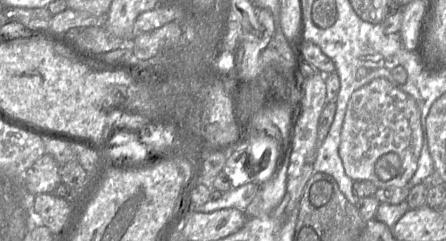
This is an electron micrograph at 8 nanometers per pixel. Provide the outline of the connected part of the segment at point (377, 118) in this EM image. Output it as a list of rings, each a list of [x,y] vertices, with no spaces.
[[[381,77],[352,93],[339,145],[345,173],[352,180],[370,180],[378,188],[406,185],[418,168],[422,145],[420,109],[411,95]]]

